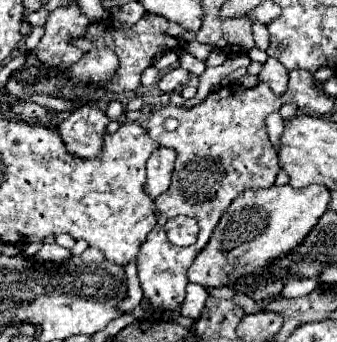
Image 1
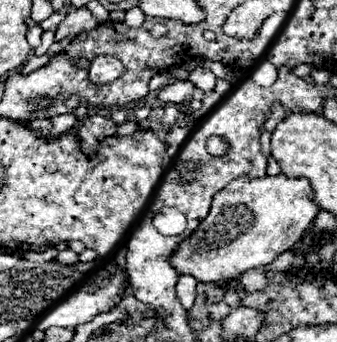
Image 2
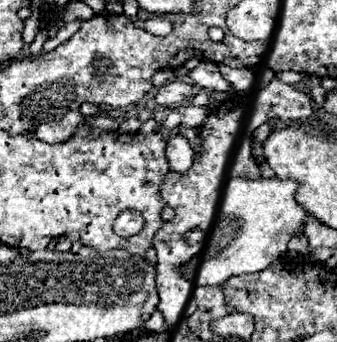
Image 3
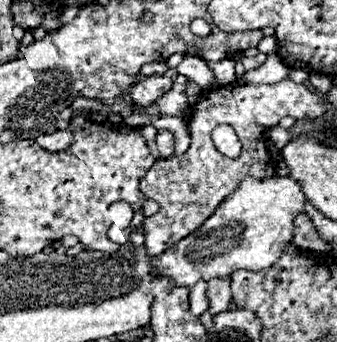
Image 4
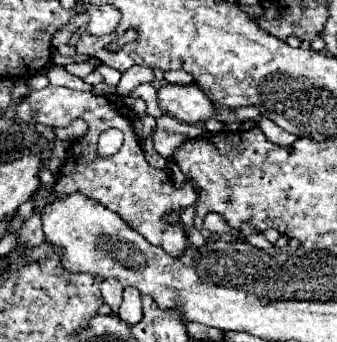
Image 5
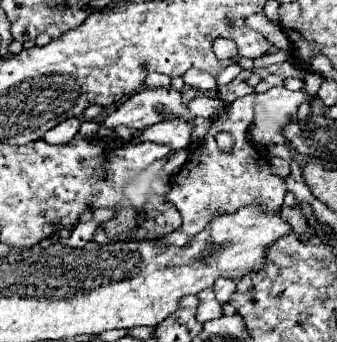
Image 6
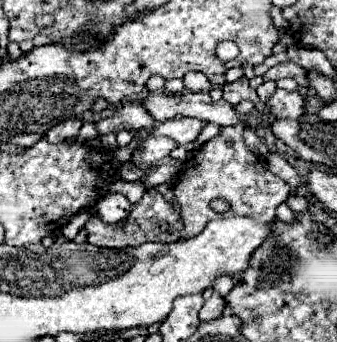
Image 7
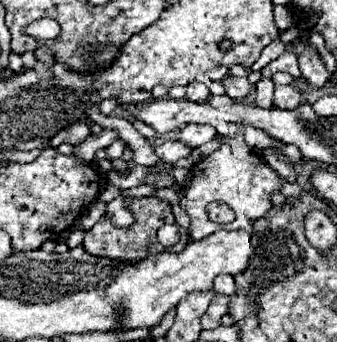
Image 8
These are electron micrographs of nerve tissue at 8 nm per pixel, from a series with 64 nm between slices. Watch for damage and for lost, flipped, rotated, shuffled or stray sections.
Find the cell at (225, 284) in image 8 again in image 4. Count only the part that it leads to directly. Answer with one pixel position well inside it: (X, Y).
(219, 291)

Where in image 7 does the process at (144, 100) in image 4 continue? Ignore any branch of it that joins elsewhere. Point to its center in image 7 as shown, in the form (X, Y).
(131, 116)

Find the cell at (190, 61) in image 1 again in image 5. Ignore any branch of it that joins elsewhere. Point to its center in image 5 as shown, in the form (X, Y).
(129, 80)

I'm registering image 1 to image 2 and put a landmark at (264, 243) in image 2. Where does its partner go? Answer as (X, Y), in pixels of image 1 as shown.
(272, 250)

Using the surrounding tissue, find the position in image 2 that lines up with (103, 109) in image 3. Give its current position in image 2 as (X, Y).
(102, 112)

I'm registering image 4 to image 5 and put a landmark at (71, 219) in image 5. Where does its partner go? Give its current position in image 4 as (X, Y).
(261, 213)

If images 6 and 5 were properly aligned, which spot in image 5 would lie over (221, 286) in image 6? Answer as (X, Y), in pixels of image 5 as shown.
(115, 286)

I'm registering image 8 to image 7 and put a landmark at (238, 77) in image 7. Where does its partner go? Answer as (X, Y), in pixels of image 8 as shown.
(236, 70)

